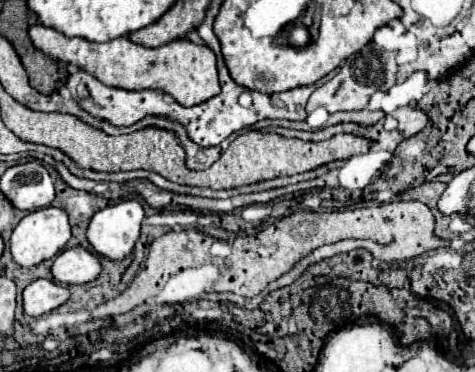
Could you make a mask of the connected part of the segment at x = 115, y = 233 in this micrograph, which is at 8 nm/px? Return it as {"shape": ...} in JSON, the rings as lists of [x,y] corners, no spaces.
{"shape":[[[135,199],[109,205],[93,215],[87,227],[87,241],[95,253],[111,261],[123,261],[139,239],[143,217],[143,207]]]}

